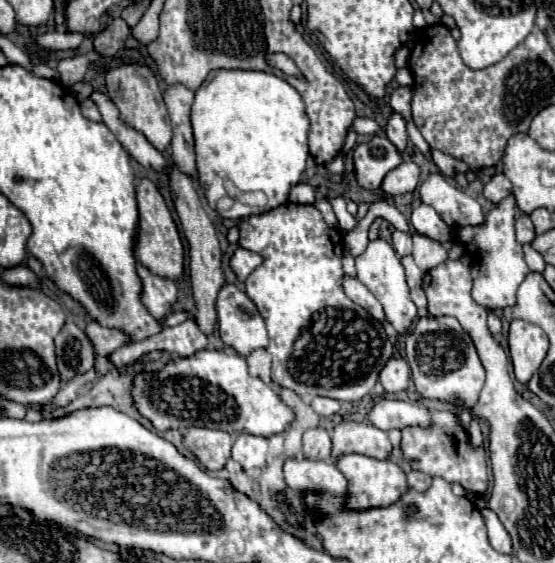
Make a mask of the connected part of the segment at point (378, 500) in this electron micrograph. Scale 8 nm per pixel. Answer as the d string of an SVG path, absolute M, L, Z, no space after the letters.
M346 454L336 462L336 468L344 472L344 476L350 482L350 496L348 496L348 508L364 510L364 508L384 508L400 500L402 494L408 490L406 474L404 470L394 464L392 460L376 460L360 454Z

